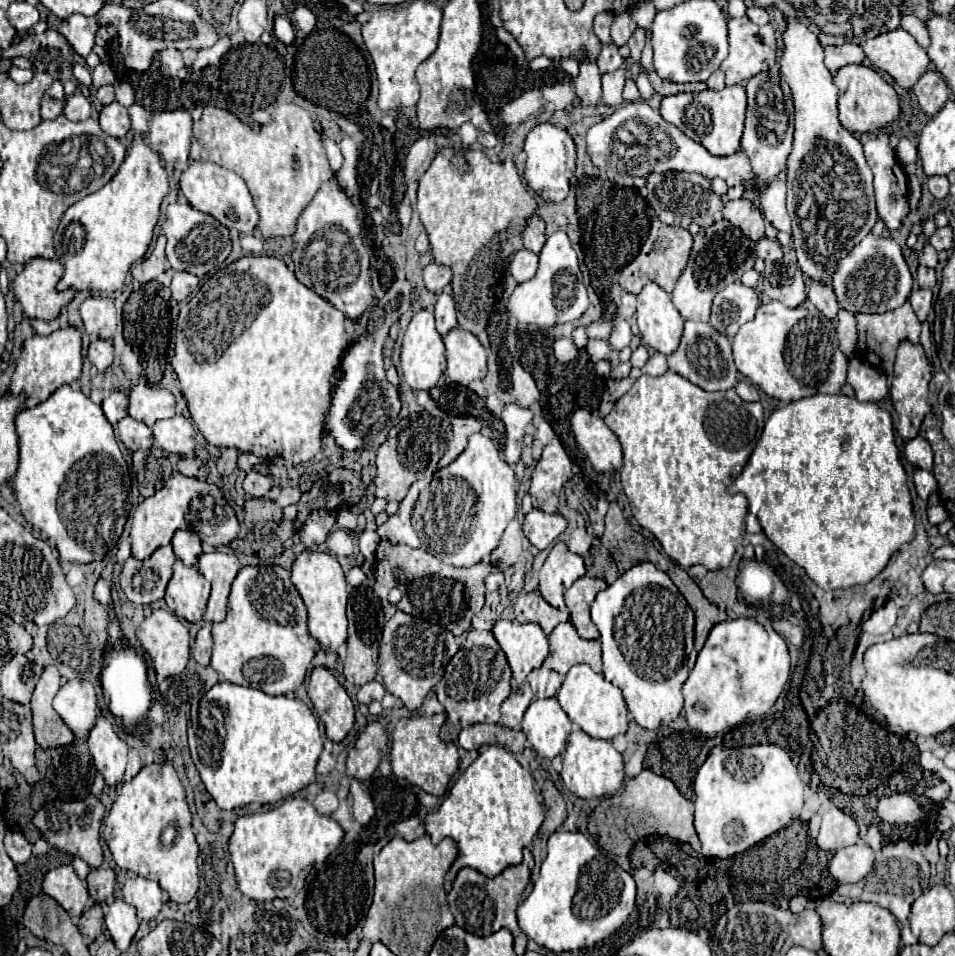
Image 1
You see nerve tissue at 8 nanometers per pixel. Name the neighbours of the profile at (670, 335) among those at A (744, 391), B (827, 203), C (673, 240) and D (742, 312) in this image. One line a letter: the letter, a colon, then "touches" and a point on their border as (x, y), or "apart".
A: apart
B: apart
C: touches (657, 284)
D: apart

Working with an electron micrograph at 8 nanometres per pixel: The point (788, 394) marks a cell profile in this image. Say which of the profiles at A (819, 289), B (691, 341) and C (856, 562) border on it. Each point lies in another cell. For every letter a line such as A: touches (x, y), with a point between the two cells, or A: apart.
A: touches (821, 312)
B: touches (733, 359)
C: touches (810, 395)

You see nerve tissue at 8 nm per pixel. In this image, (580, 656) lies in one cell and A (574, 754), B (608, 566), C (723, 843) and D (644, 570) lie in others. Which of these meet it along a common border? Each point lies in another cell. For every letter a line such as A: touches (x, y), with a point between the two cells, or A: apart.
A: apart
B: apart
C: apart
D: touches (600, 647)

